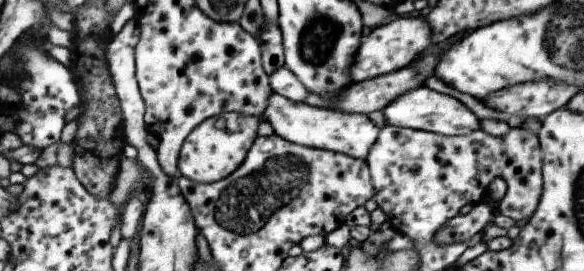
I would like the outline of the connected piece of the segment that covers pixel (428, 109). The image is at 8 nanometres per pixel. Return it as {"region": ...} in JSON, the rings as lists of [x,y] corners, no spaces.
{"region":[[[427,86],[408,91],[398,96],[383,109],[386,123],[415,130],[426,130],[443,136],[465,136],[481,129],[481,119],[460,100],[436,92]]]}

